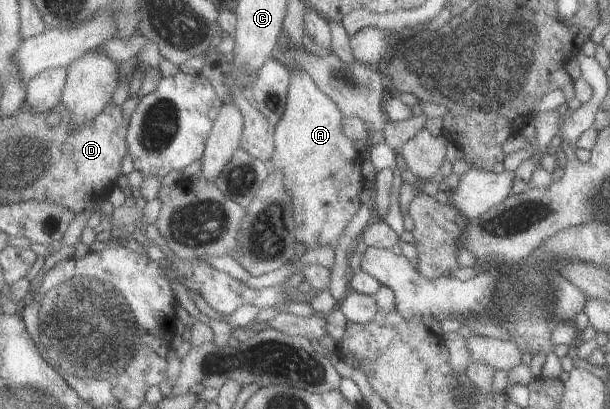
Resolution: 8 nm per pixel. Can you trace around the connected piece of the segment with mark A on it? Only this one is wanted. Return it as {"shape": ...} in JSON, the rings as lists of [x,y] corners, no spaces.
{"shape":[[[298,68],[293,70],[292,86],[288,91],[288,106],[284,118],[276,126],[276,153],[270,165],[272,170],[285,173],[286,190],[293,200],[294,215],[297,215],[296,234],[299,246],[305,245],[314,252],[319,246],[336,249],[339,237],[343,235],[347,223],[361,207],[361,163],[359,153],[353,147],[353,140],[343,130],[344,114],[338,105],[317,87],[311,74]]]}

